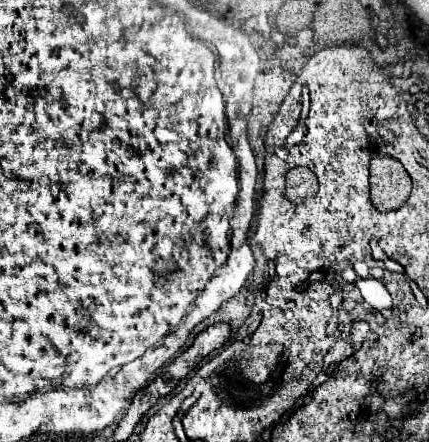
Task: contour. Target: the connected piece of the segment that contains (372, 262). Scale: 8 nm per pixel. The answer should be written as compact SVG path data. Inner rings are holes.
M370 249L370 258L368 260L356 260L352 267L360 278L368 278L372 269L381 267L381 261L372 257Z

